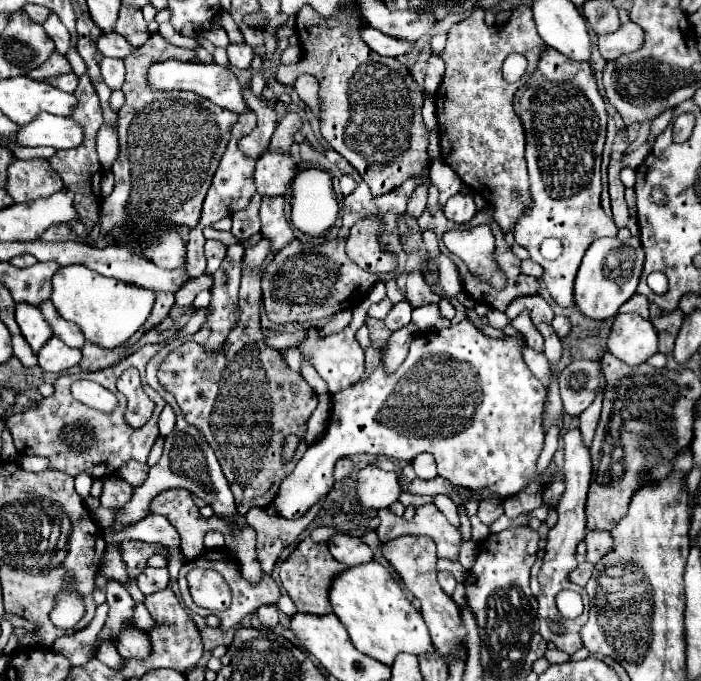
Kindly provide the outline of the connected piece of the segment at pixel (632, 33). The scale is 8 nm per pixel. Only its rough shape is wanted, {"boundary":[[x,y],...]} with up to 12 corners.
{"boundary":[[623,23],[597,37],[601,55],[617,59],[643,45],[643,29]]}

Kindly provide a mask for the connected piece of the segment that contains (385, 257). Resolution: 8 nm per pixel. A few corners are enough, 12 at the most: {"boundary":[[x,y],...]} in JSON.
{"boundary":[[377,217],[355,223],[347,257],[369,273],[395,269],[377,241]]}

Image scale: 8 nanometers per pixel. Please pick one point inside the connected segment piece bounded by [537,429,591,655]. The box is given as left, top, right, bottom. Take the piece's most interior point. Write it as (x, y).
(570, 530)

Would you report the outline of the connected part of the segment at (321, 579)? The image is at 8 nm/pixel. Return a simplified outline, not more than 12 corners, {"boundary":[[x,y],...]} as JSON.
{"boundary":[[305,537],[279,577],[297,611],[333,613],[331,583],[347,565]]}

